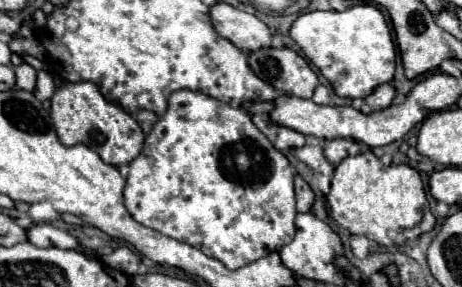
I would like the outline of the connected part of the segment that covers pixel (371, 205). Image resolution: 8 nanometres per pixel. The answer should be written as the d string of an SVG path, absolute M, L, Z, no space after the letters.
M371 152L345 158L335 166L327 204L335 222L351 230L351 234L365 236L381 246L389 246L393 242L401 245L421 236L423 232L433 230L435 226L435 216L429 210L419 172L409 164L383 166L381 160Z

